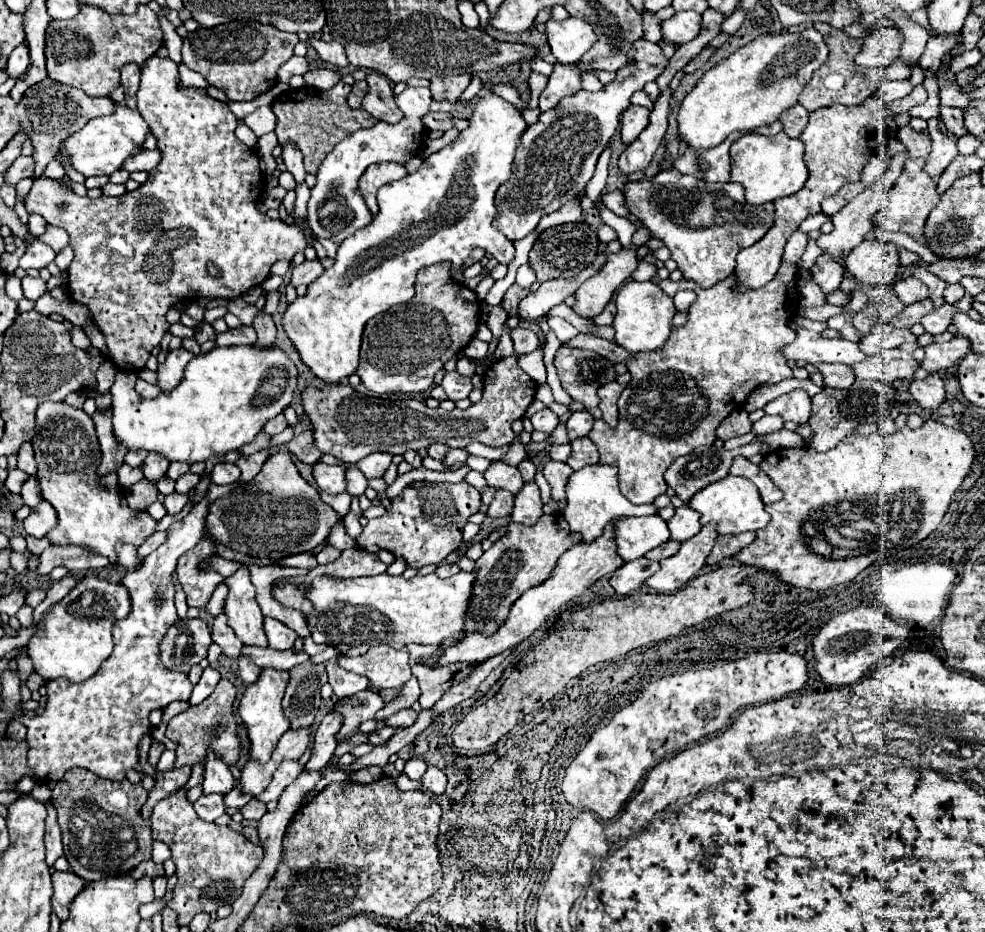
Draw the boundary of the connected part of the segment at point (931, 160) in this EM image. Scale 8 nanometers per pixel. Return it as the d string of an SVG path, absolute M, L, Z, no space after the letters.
M936 118L928 120L928 134L932 138L932 152L926 158L924 170L932 178L938 178L946 170L946 166L954 160L958 150L956 150L956 142L950 136L946 136L938 130L938 120Z

